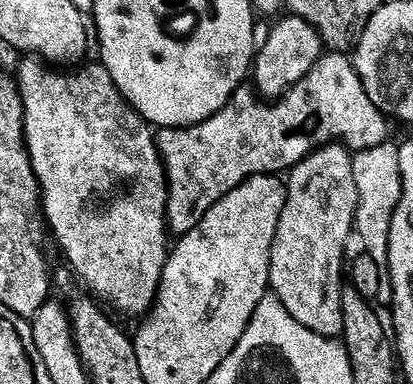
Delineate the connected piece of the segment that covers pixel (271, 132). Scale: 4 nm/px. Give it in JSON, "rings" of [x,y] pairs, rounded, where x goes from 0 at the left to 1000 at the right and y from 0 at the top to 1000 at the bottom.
{"rings":[[[792,135],[763,159],[763,174],[736,203],[707,224],[673,260],[639,271],[615,232],[581,229],[567,250],[511,307],[475,328],[441,333],[395,333],[380,349],[385,414],[395,422],[395,448],[404,461],[404,576],[426,612],[455,609],[506,552],[525,521],[535,521],[564,490],[620,453],[673,456],[702,445],[707,432],[753,401],[765,385],[794,378],[804,365],[828,375],[852,396],[913,383],[949,357],[947,328],[927,297],[893,260],[860,185],[857,159],[831,135]]]}

